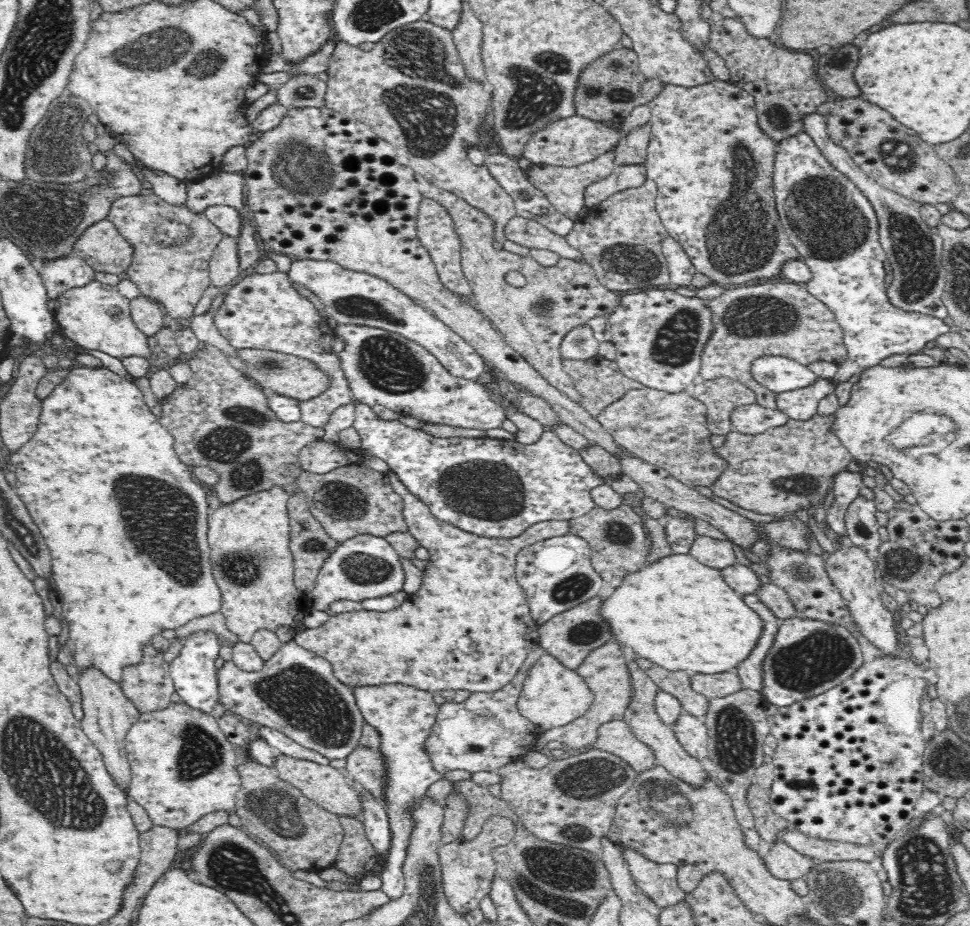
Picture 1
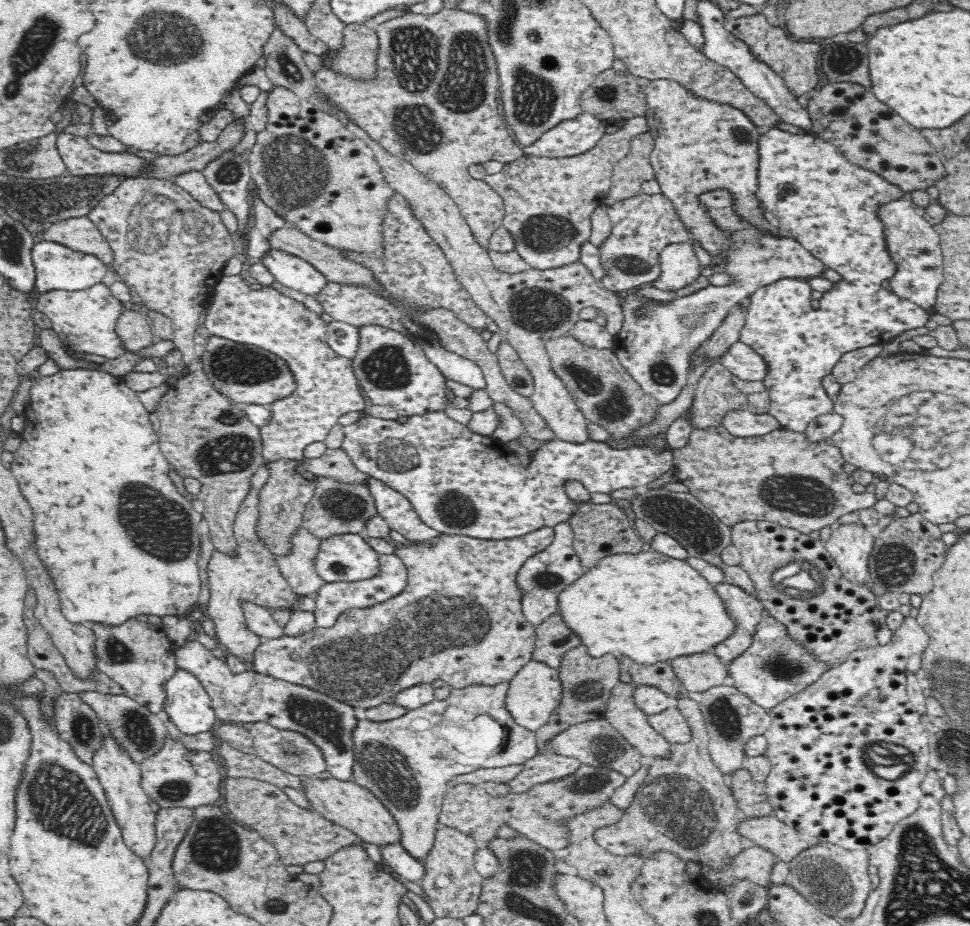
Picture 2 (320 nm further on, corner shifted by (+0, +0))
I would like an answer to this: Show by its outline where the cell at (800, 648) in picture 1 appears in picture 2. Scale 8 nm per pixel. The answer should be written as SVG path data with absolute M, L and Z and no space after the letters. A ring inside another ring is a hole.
M764 615L754 632L752 644L726 668L731 686L736 687L754 704L769 710L792 694L804 690L808 684L816 682L829 666L812 657L806 647L800 647L794 639L788 637L784 624L772 616Z

